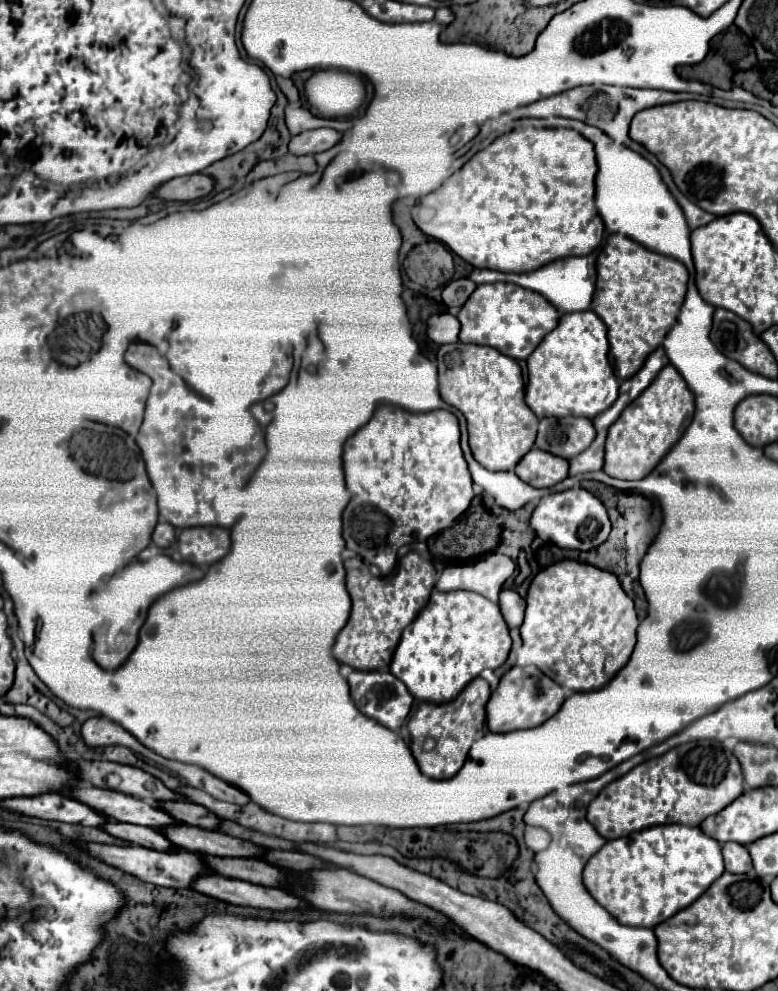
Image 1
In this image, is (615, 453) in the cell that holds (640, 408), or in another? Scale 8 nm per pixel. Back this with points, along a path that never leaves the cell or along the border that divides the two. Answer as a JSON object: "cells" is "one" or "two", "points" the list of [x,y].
{"cells":"one","points":[[630,431]]}

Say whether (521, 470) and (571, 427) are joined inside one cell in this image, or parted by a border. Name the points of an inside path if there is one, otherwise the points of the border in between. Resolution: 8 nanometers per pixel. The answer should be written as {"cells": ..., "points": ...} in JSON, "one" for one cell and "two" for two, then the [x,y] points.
{"cells":"two","points":[[535,447],[539,448],[540,450],[545,450],[550,454],[556,455],[557,457],[564,458],[565,461],[569,461]]}

